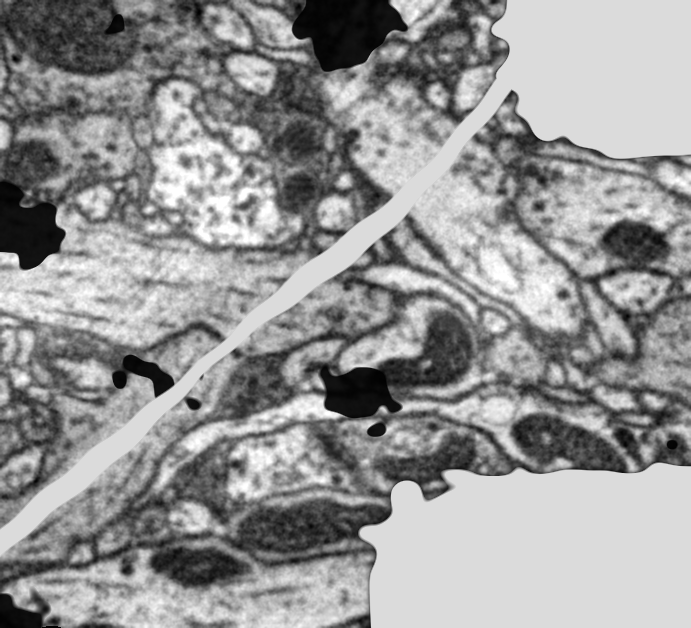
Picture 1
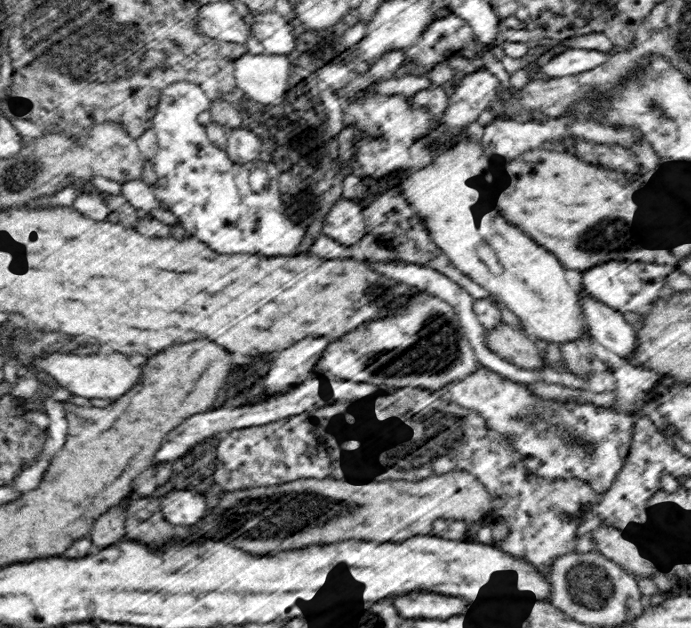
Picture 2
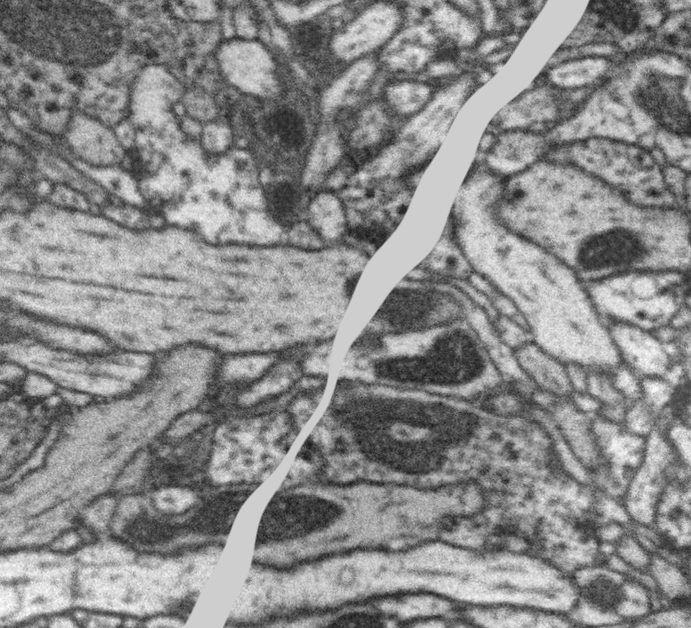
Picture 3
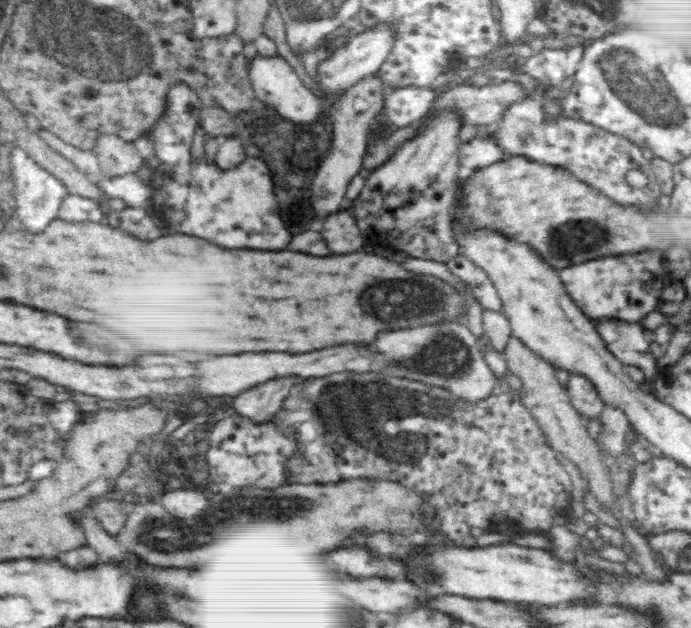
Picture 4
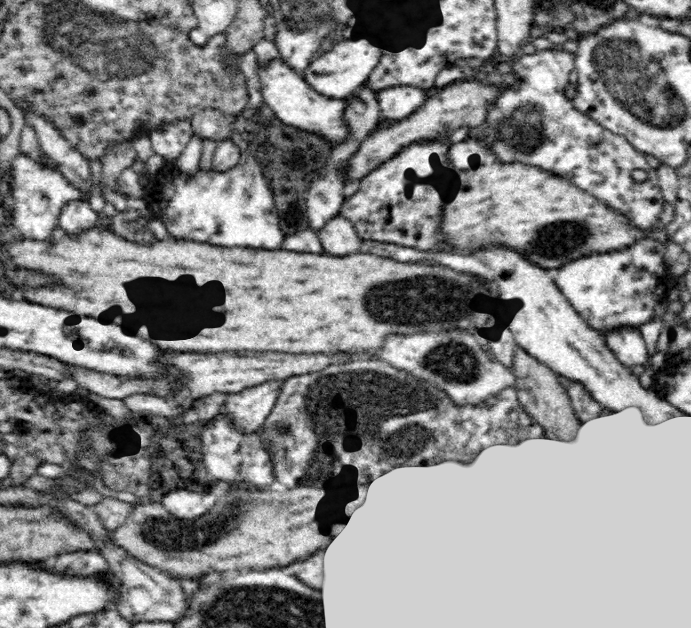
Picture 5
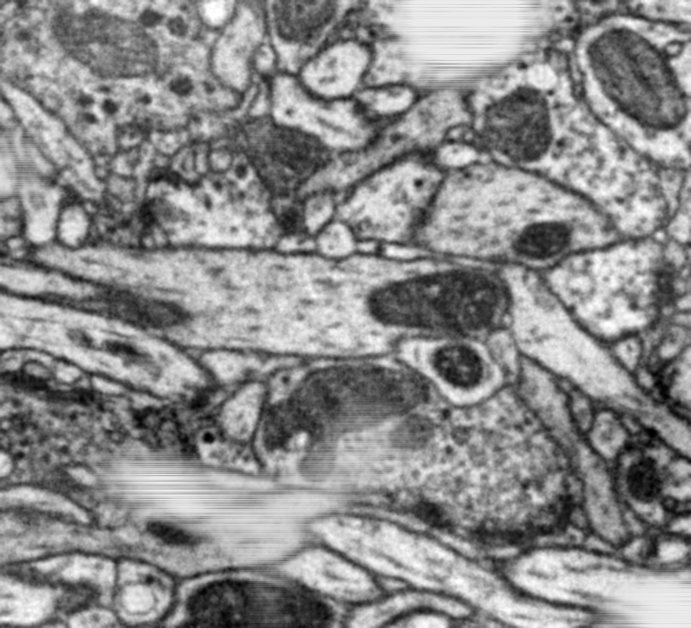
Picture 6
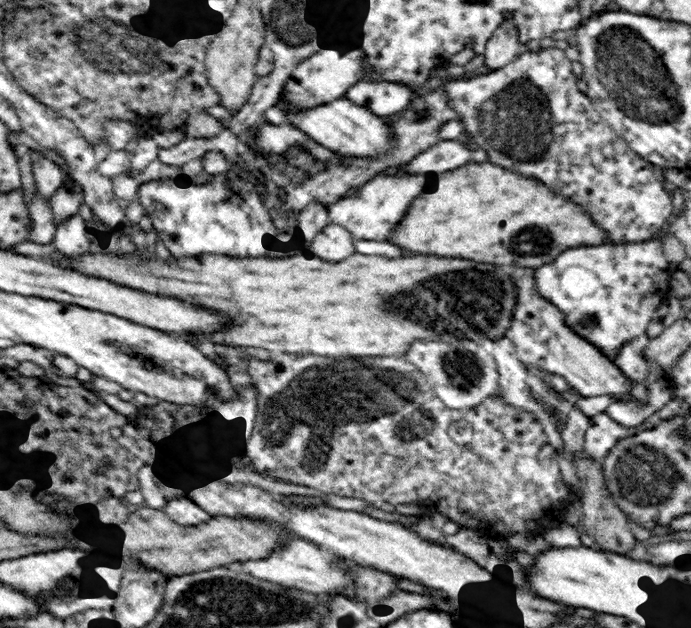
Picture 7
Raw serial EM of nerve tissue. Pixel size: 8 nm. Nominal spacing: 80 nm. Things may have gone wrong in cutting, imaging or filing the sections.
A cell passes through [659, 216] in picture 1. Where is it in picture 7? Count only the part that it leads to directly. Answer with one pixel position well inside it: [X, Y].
[482, 213]

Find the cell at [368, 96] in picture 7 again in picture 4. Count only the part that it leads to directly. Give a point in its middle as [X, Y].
[406, 107]

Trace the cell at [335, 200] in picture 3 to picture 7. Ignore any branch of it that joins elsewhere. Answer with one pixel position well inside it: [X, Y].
[334, 243]

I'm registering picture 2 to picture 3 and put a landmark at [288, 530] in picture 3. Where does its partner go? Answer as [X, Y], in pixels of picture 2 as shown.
[278, 524]

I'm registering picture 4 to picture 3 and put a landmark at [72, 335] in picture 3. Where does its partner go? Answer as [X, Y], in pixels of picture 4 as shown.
[78, 339]

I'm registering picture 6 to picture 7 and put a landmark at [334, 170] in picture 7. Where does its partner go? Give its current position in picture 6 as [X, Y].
[334, 170]

